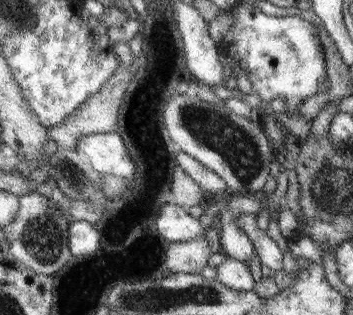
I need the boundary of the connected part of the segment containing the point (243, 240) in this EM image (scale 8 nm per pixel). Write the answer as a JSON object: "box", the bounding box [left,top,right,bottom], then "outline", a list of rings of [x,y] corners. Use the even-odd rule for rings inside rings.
{"box":[219,218,255,264],"outline":[[[223,218],[222,231],[219,234],[220,251],[226,256],[249,264],[255,247],[244,231],[238,227],[237,219]]]}

